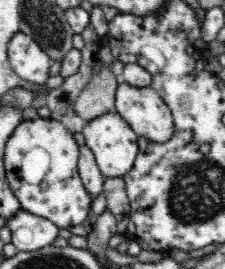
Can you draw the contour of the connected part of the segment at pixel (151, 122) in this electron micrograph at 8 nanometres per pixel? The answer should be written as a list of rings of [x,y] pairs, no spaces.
[[[122,82],[115,106],[116,112],[140,139],[165,144],[174,138],[176,126],[171,109],[151,87],[138,89]]]

